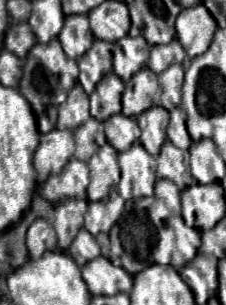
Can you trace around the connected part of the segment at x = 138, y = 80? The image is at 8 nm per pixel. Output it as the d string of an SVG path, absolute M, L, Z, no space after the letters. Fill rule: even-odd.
M142 68L126 82L126 90L122 94L122 112L126 116L138 116L140 112L154 106L158 96L158 76L150 68Z

